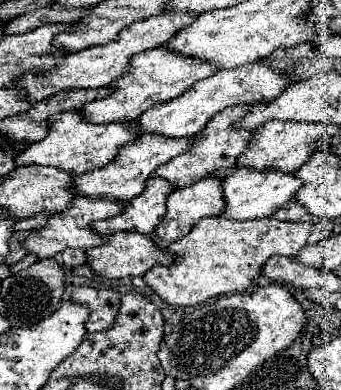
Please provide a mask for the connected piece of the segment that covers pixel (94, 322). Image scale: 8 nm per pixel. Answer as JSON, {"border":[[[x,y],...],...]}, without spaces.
{"border":[[[73,287],[69,291],[69,299],[89,309],[89,319],[85,321],[85,329],[93,333],[93,331],[105,331],[113,325],[119,311],[121,295],[111,289],[97,291],[91,287]]]}

